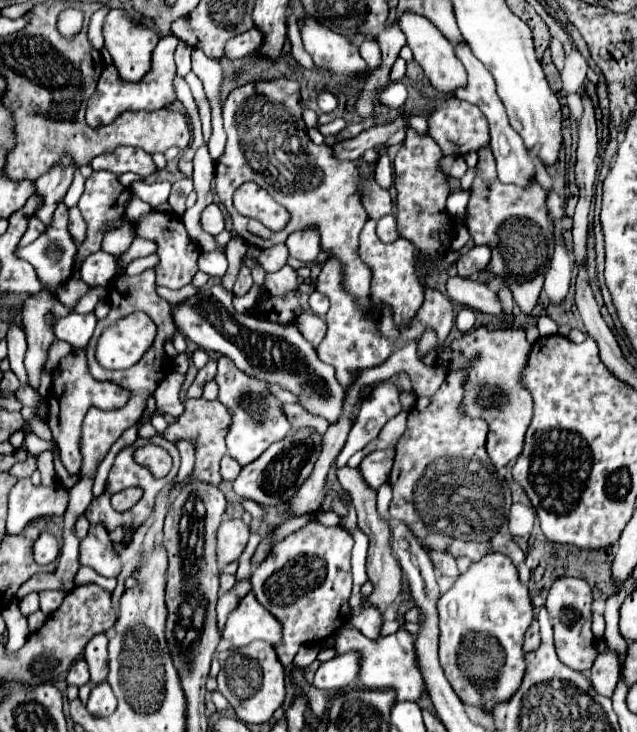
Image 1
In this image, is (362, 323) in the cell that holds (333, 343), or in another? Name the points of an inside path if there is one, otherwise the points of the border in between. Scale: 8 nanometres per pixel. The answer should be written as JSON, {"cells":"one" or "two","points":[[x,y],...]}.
{"cells":"one","points":[[343,344]]}

